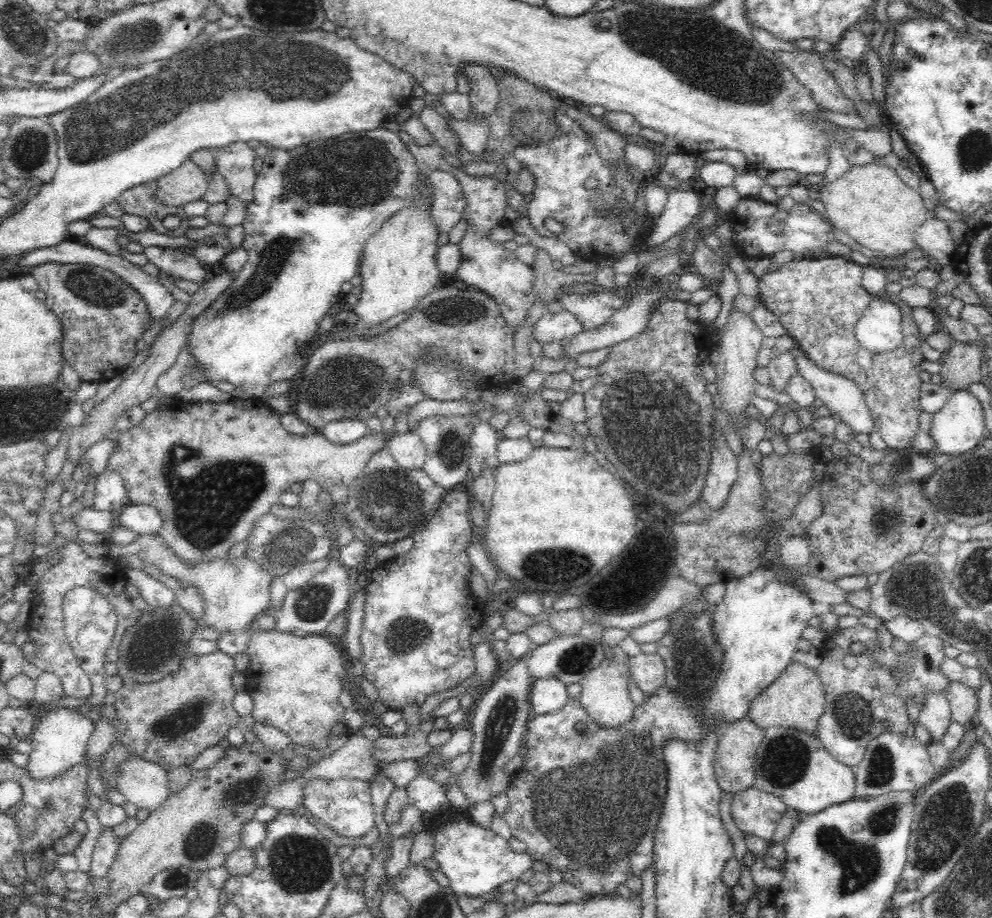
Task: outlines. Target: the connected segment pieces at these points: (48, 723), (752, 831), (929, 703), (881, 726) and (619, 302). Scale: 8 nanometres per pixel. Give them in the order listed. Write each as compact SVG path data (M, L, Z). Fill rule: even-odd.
M60 707L49 711L28 736L31 752L27 768L24 770L34 779L51 779L61 772L70 770L72 766L83 763L88 739L94 729L95 724L92 720L77 712L74 707Z
M755 786L733 793L731 800L731 816L738 830L766 841L772 840L780 818L788 814L788 809L779 796Z
M929 693L917 719L920 726L930 732L930 742L941 742L951 722L951 708L946 693Z
M859 623L856 626L841 626L842 630L828 637L819 649L822 663L815 669L820 677L825 697L825 711L818 719L816 736L834 760L856 770L862 762L868 744L884 730L902 734L908 726L906 707L898 697L898 683L888 669L874 667L872 652L878 646L875 630ZM855 642L864 646L864 652L856 654L858 665L854 670L842 664L847 655L852 655L850 647Z
M610 290L589 295L560 293L556 299L563 309L576 316L582 323L583 330L595 329L606 324L616 310L627 303L625 294Z

